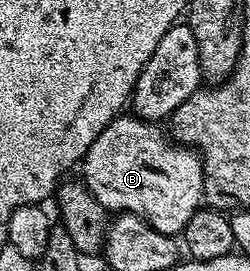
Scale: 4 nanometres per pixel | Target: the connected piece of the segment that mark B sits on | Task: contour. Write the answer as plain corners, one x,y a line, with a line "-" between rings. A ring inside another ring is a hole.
135,115
115,117
115,119
104,128
102,135
98,135
98,139
94,139
94,143
90,143
90,147
86,151
82,162
82,170
84,169
82,182
109,214
119,215
121,213
133,213
135,217
141,217
143,221
148,222
150,227
154,227
154,231
162,231
169,235
180,235
183,234
186,223
190,223
190,219
202,208
202,202
204,201
204,165
200,161
199,152
177,143
165,130
164,134
160,128
161,126
157,124
157,122
146,121
144,118

